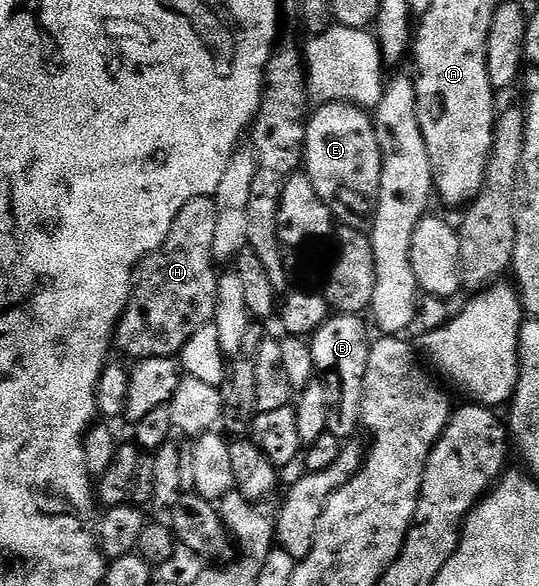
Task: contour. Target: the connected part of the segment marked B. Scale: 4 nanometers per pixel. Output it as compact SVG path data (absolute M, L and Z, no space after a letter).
M343 314L329 315L328 321L310 337L314 366L325 381L340 380L340 393L335 393L334 403L328 409L328 432L341 438L348 438L362 424L364 414L364 379L370 358L368 328L360 316Z

